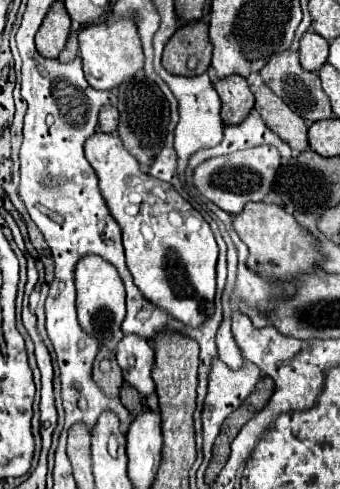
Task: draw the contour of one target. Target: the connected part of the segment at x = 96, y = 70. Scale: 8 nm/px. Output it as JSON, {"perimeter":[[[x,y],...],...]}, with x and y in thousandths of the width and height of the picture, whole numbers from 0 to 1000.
{"perimeter":[[[315,41],[244,57],[232,65],[232,110],[244,123],[250,160],[279,184],[332,184],[421,139],[415,82],[385,41]]]}

